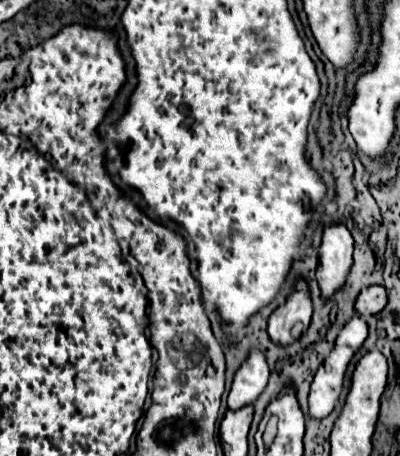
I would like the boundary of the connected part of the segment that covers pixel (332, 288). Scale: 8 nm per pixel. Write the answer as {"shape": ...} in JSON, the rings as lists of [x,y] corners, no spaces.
{"shape":[[[328,223],[322,229],[322,245],[318,249],[316,279],[324,297],[336,293],[352,267],[352,245],[354,239],[346,225]]]}

